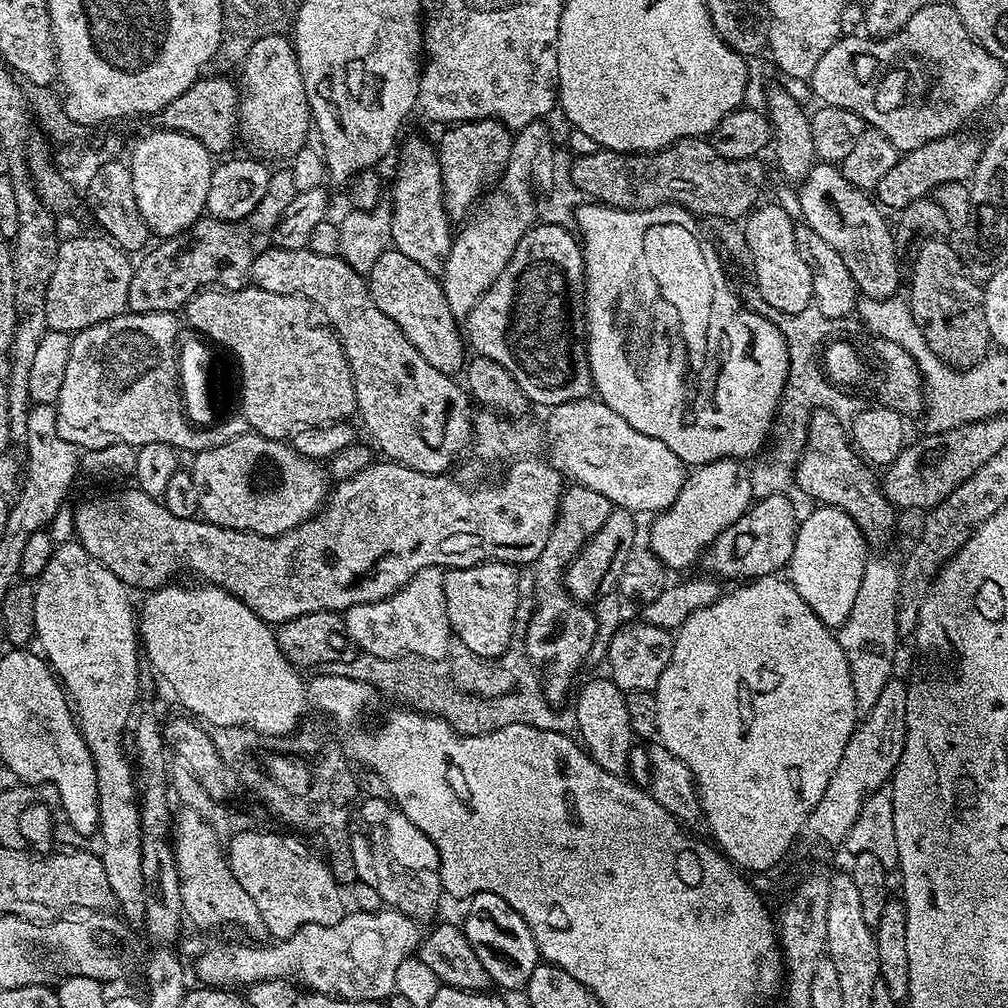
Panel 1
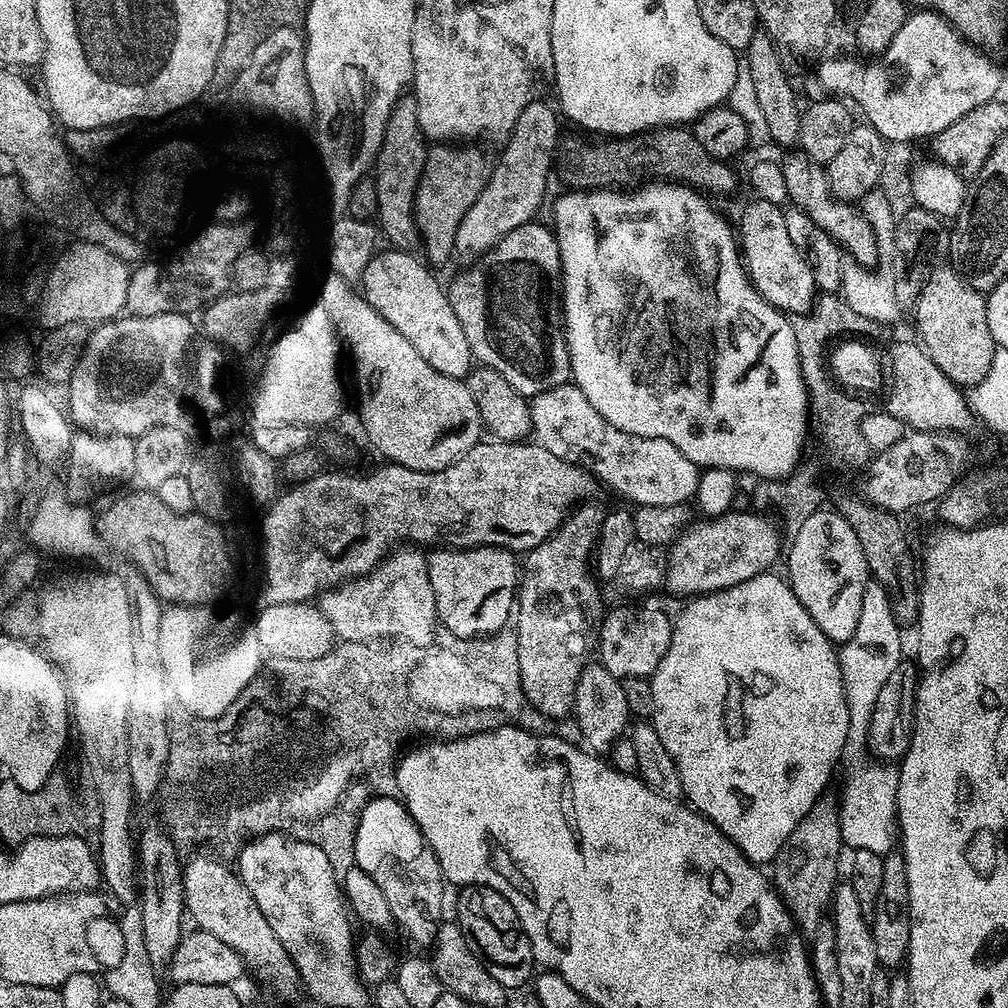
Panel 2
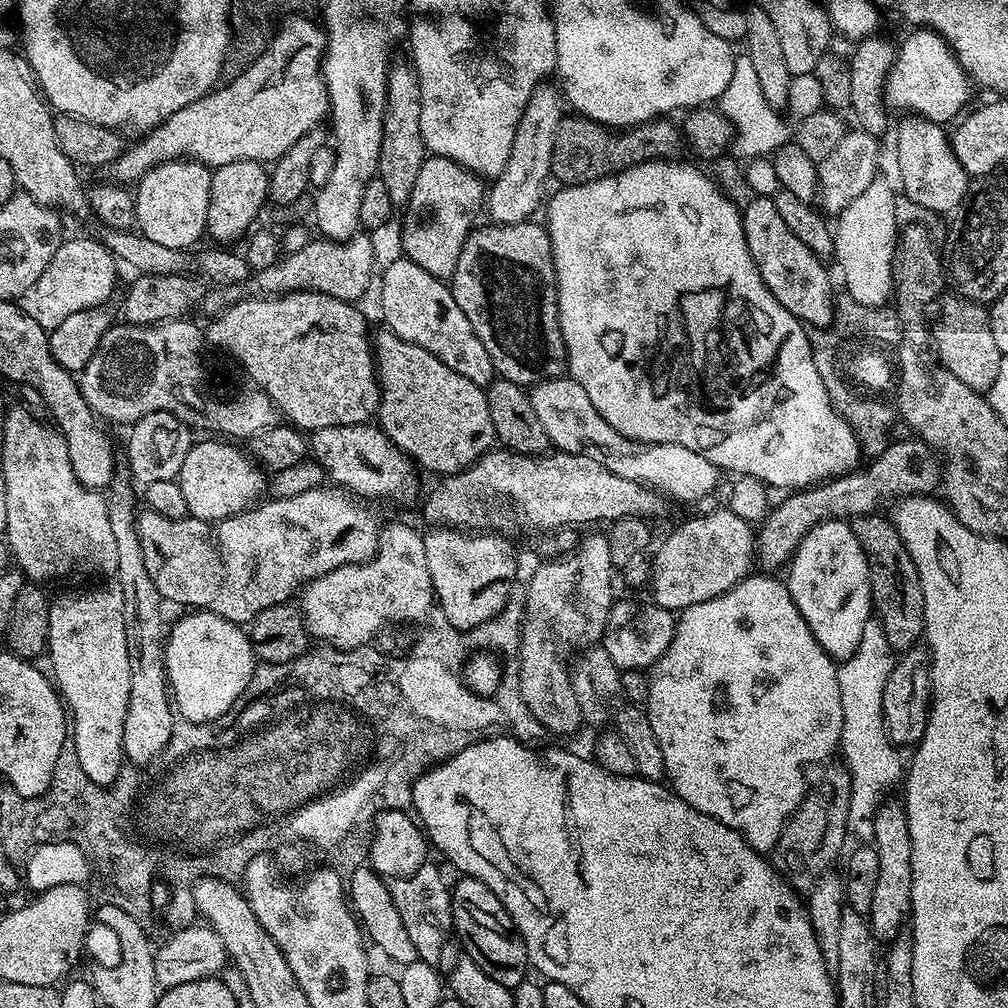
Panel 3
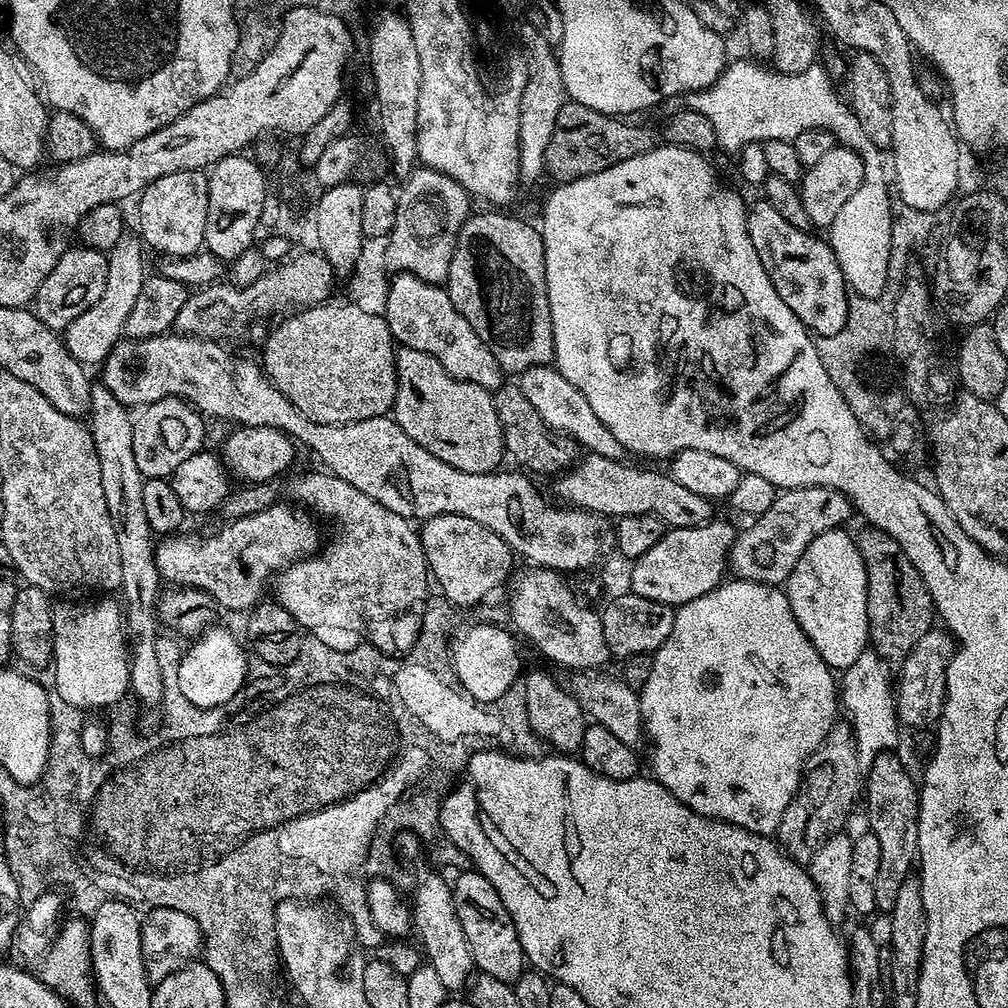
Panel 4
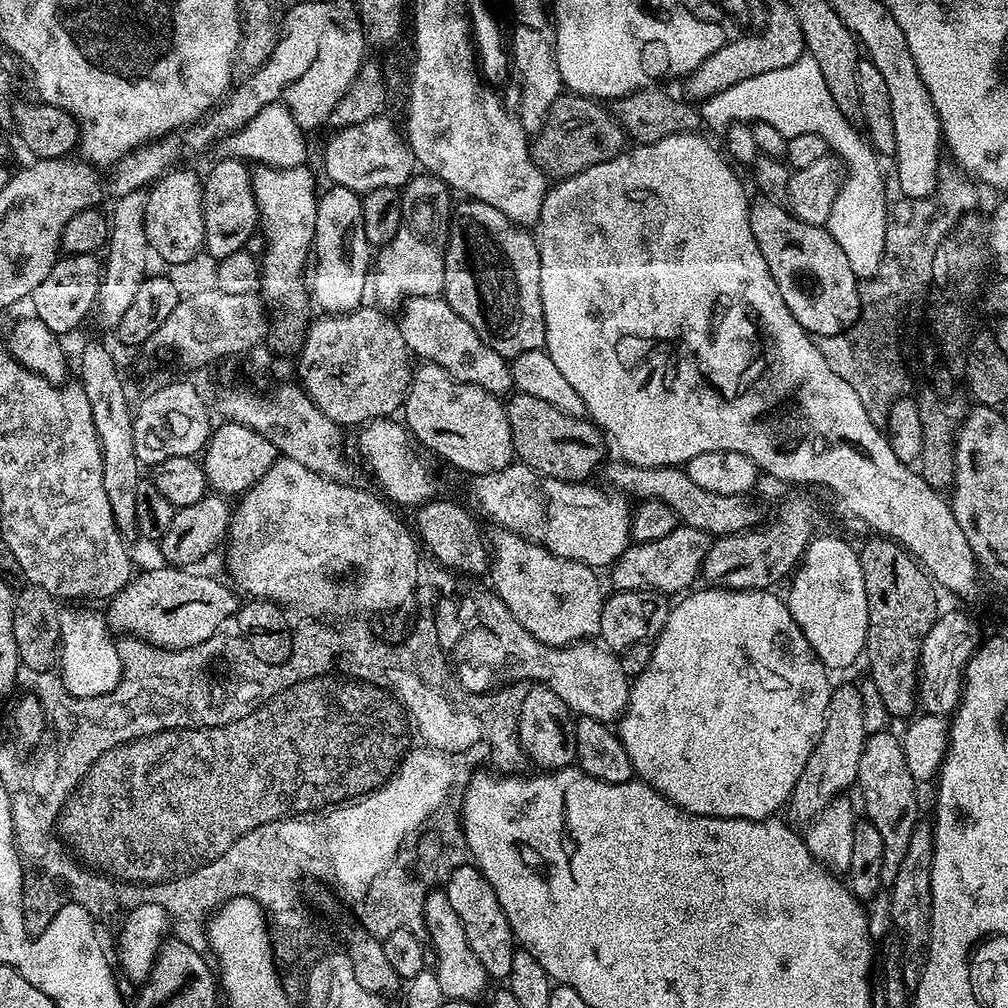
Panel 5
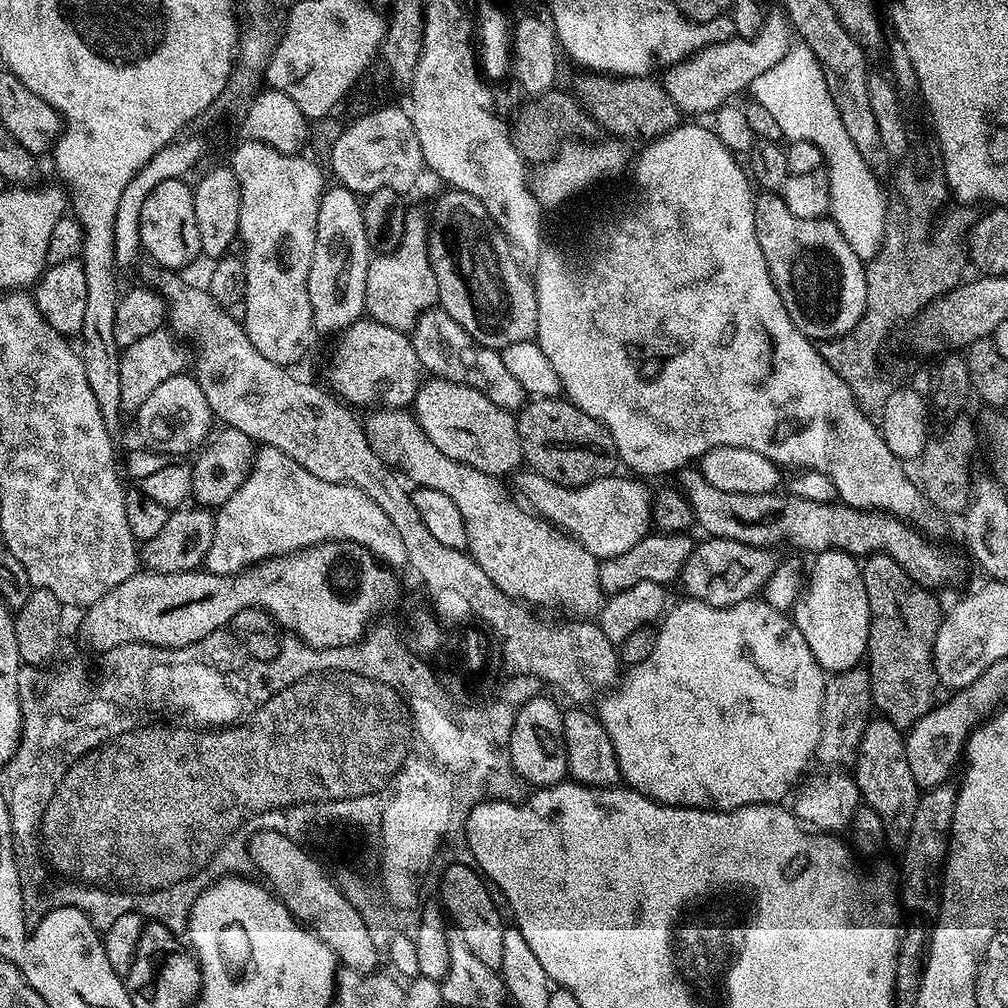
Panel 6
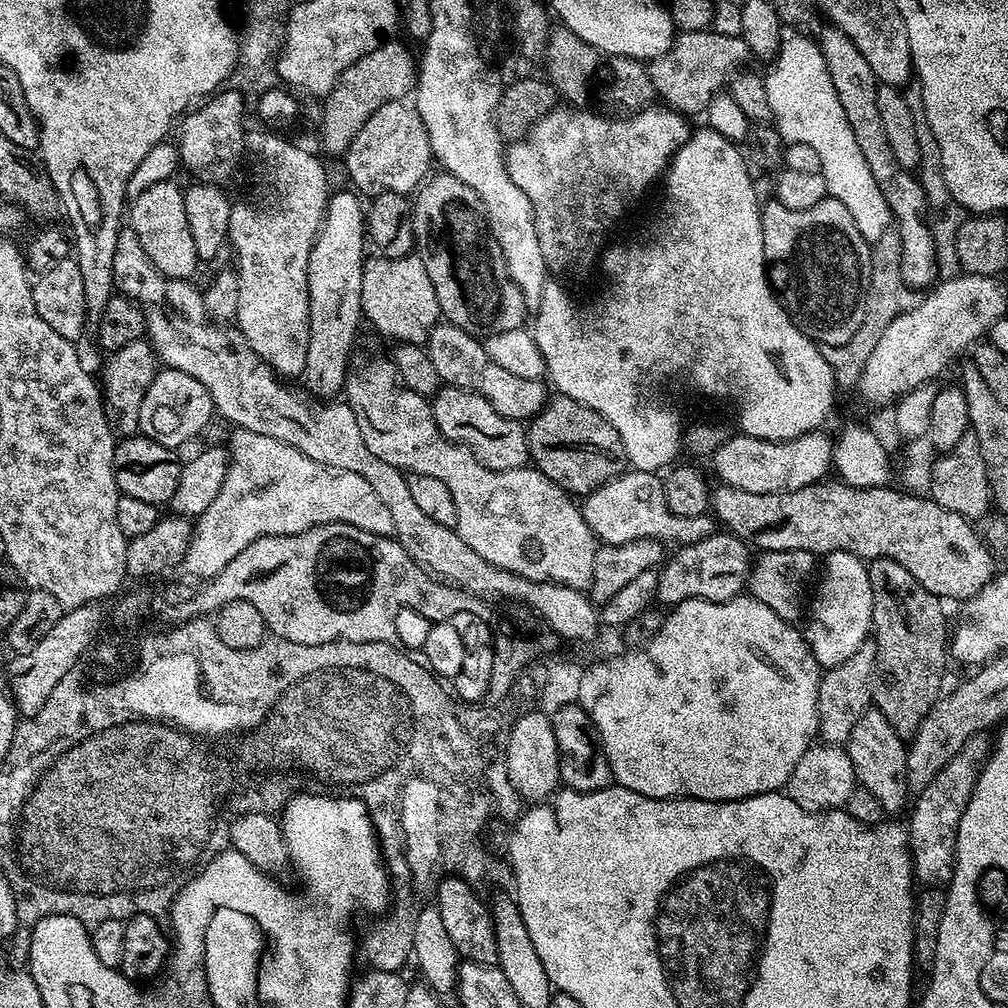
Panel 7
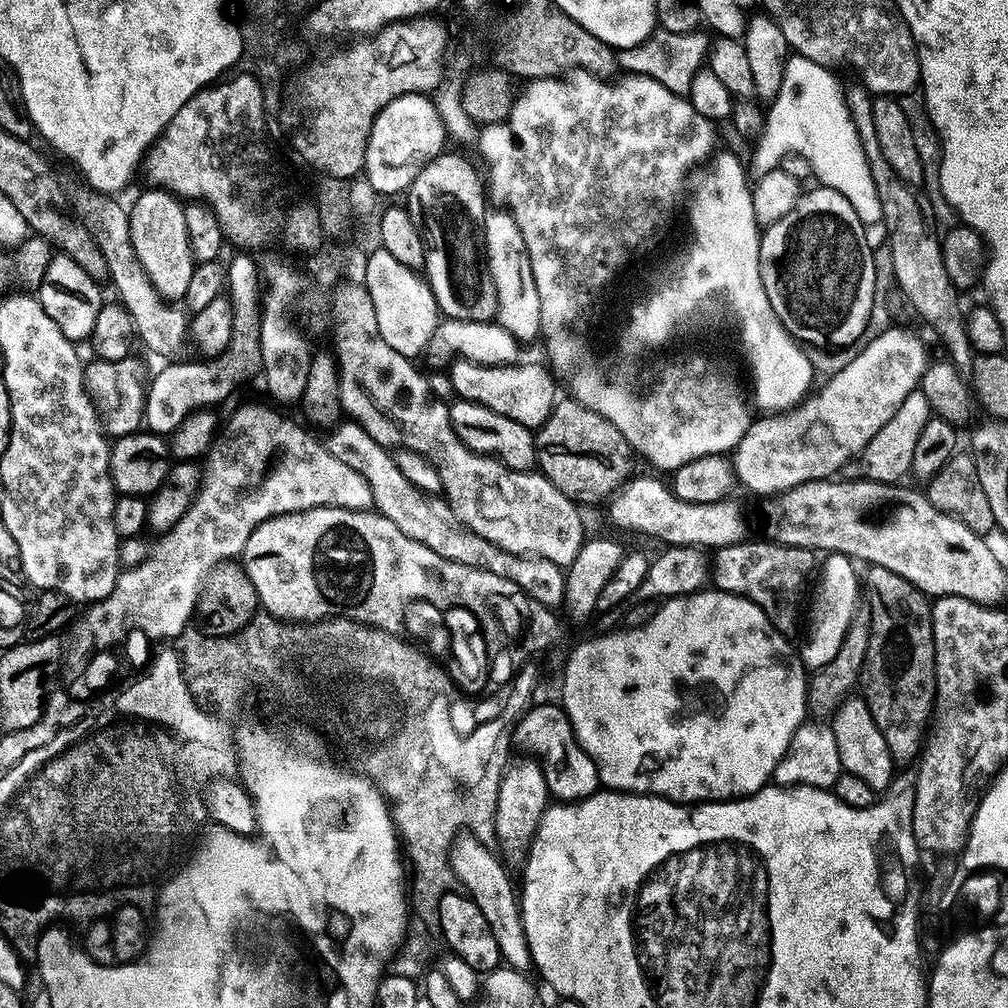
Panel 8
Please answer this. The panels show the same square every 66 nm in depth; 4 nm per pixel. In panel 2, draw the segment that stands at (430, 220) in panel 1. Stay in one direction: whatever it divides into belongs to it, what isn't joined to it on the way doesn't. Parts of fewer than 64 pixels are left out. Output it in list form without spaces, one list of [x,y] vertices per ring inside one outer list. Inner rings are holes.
[[[408,94],[396,103],[396,109],[390,116],[384,142],[374,165],[374,183],[379,223],[385,237],[393,240],[396,246],[412,246],[418,240],[416,222],[416,190],[424,177],[428,165],[428,149],[422,126],[418,122],[418,106],[415,95]],[[384,223],[384,228],[383,224]],[[388,235],[388,236],[387,236]]]

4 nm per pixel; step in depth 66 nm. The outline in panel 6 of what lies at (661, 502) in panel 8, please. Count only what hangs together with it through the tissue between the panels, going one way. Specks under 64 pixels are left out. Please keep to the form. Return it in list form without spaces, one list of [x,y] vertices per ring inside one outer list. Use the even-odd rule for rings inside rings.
[[[524,470],[515,475],[515,486],[518,492],[517,497],[535,514],[543,517],[549,523],[555,524],[567,535],[571,535],[590,554],[603,562],[614,558],[618,554],[626,554],[630,546],[634,546],[641,538],[649,533],[651,527],[651,506],[653,493],[647,488],[647,483],[641,479],[629,476],[624,478],[621,474],[604,476],[592,483],[583,484],[578,488],[566,488],[558,483],[550,482],[542,478],[537,472]]]

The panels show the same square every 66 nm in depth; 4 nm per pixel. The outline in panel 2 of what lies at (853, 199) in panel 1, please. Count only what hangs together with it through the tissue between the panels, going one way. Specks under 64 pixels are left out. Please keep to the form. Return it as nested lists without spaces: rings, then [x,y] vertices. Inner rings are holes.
[[[803,154],[795,155],[782,164],[789,201],[810,214],[810,218],[814,218],[814,222],[818,222],[818,226],[822,226],[822,230],[826,230],[826,234],[830,234],[830,238],[834,238],[834,242],[861,268],[871,269],[875,265],[872,263],[881,259],[880,247],[876,244],[876,235],[863,211],[855,203],[839,200],[832,193],[825,165],[814,162]]]

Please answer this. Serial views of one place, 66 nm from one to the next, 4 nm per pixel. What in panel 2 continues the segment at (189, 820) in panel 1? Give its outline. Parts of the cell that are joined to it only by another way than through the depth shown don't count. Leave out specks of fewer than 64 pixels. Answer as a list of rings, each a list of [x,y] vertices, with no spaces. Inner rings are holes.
[[[196,856],[183,865],[184,907],[191,923],[193,920],[199,931],[214,934],[214,938],[233,948],[243,958],[245,969],[265,989],[268,987],[280,996],[292,996],[301,991],[300,972],[282,942],[274,938],[274,930],[270,930],[270,922],[266,922],[262,910],[258,910],[258,902],[250,898],[250,890],[246,890],[236,872],[233,869],[231,872],[227,863],[212,856]]]

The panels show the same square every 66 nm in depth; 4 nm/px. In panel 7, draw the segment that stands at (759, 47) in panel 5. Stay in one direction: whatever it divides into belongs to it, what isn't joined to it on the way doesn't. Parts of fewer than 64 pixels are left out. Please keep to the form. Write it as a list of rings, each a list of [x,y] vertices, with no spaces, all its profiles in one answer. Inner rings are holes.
[[[680,32],[668,51],[647,65],[656,95],[667,107],[692,118],[695,112],[703,113],[708,103],[729,83],[737,70],[750,60],[744,37],[720,36],[703,32]]]

